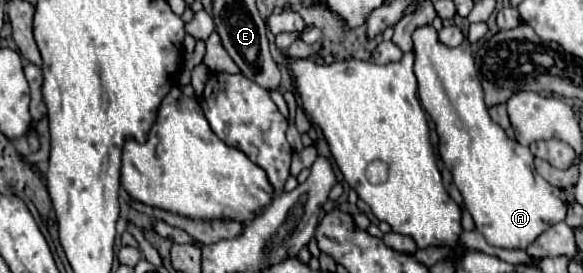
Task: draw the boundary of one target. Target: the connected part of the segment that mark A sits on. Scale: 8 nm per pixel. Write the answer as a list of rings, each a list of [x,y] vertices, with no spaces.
[[[424,25],[416,27],[412,43],[420,103],[436,123],[440,157],[464,197],[464,207],[470,207],[476,231],[484,235],[488,245],[524,251],[540,233],[564,221],[566,193],[536,175],[530,149],[508,139],[504,129],[490,119],[468,41],[460,47],[444,47],[438,31],[432,25]]]

